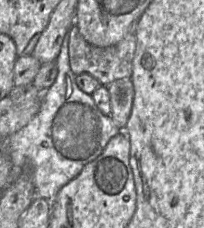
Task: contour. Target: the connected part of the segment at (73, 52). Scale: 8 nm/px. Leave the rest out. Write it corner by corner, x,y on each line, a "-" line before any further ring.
78,26
70,29
69,62
77,76
88,73
101,85
109,85
122,78
131,78
137,44
137,27
130,26
128,33
117,44
96,47
81,35

